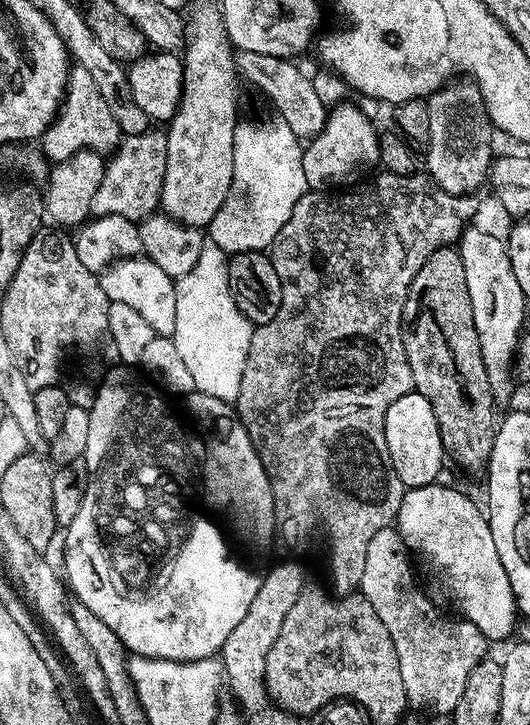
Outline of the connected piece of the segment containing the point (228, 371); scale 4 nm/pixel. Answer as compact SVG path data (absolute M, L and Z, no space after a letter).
M205 237L202 253L189 274L176 280L175 302L177 317L173 340L182 362L193 375L194 390L203 396L218 398L224 403L235 403L245 370L246 354L255 327L250 323L236 301L229 286L229 253Z

